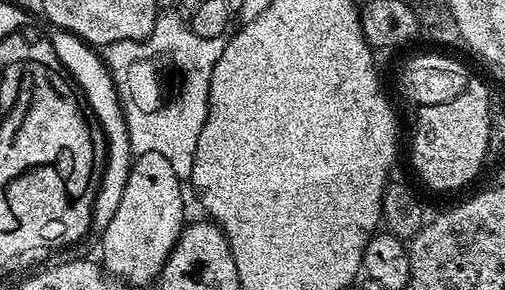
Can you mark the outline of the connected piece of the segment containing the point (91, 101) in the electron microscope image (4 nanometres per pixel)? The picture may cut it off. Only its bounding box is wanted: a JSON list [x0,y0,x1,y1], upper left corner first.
[49,29,131,226]

